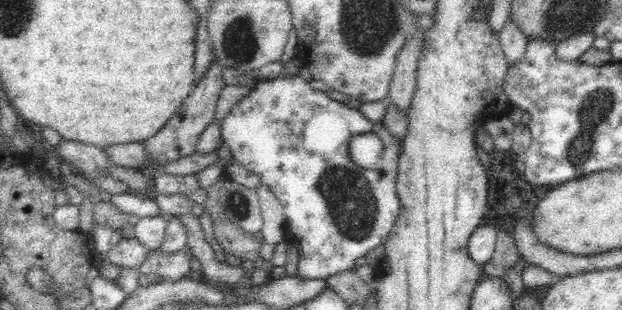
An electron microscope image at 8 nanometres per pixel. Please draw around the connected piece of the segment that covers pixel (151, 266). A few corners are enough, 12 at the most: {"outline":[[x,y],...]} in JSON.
{"outline":[[150,250],[138,275],[178,281],[190,271],[183,250]]}

